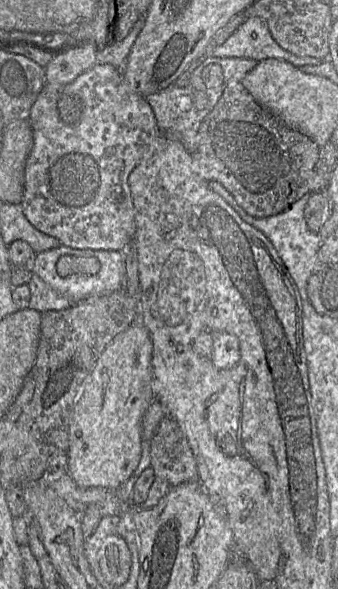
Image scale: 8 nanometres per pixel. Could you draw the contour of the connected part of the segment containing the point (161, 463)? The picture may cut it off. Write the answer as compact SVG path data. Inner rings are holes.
M165 416L150 442L150 467L155 478L161 478L171 487L197 482L196 460L186 436L177 422Z

